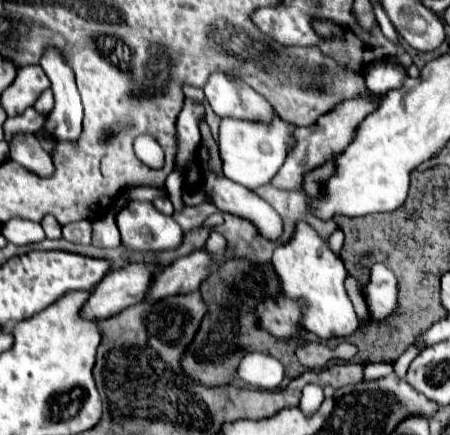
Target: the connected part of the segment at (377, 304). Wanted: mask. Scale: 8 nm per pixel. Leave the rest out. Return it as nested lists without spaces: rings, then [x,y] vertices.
[[[382,263],[372,265],[370,279],[362,289],[364,289],[362,293],[364,293],[366,307],[370,311],[370,317],[376,323],[388,319],[400,305],[400,301],[398,301],[398,279]]]

